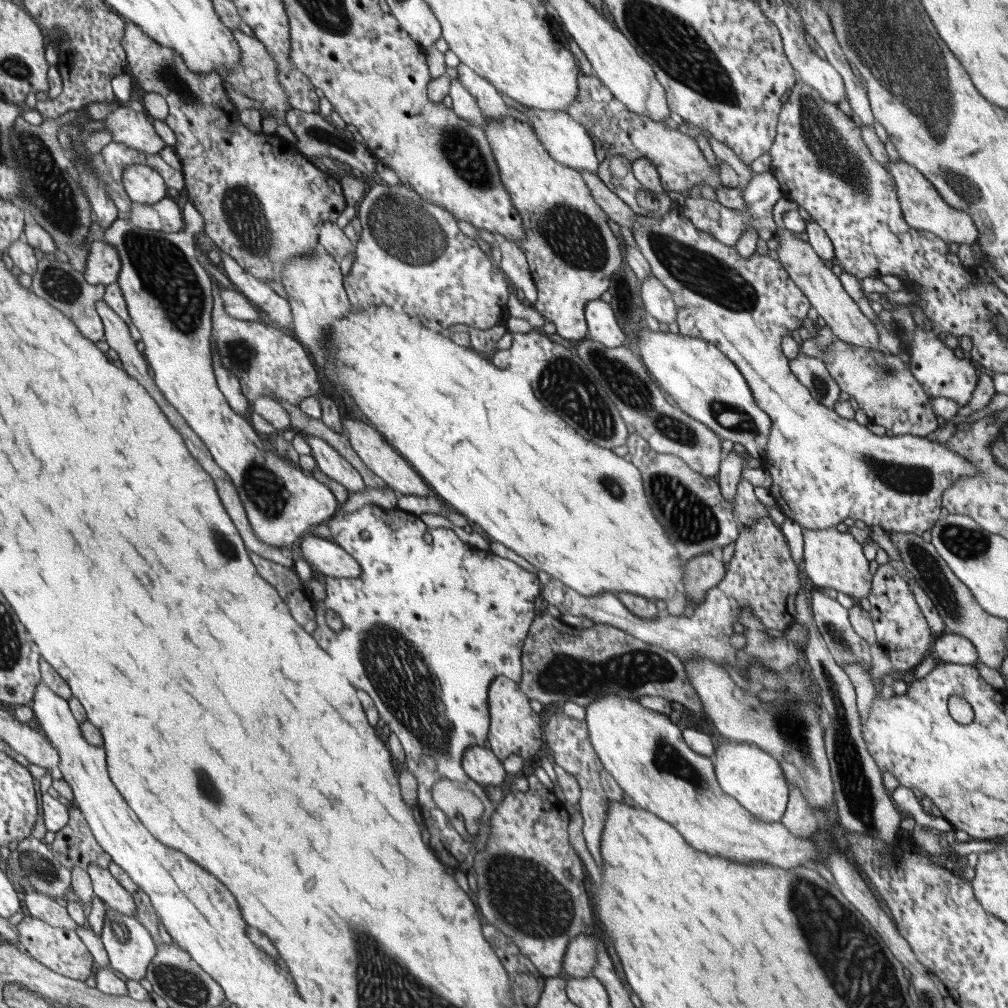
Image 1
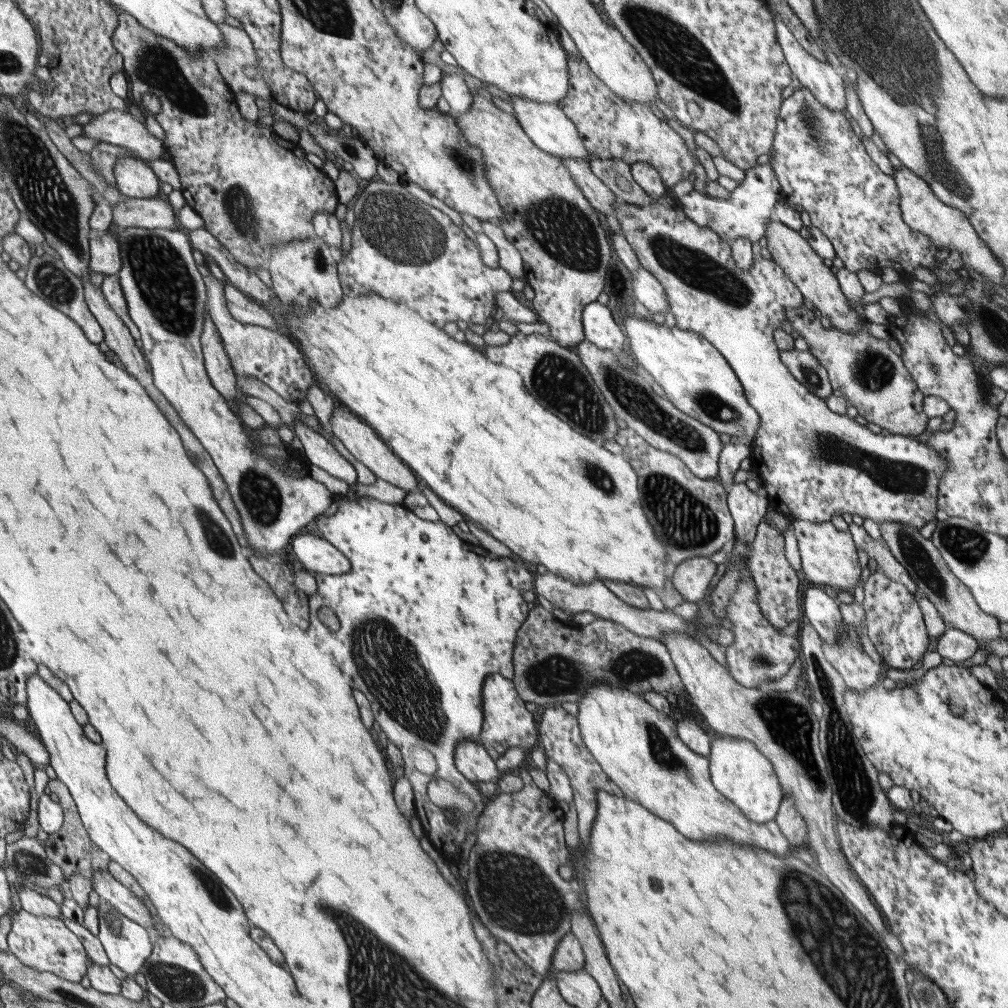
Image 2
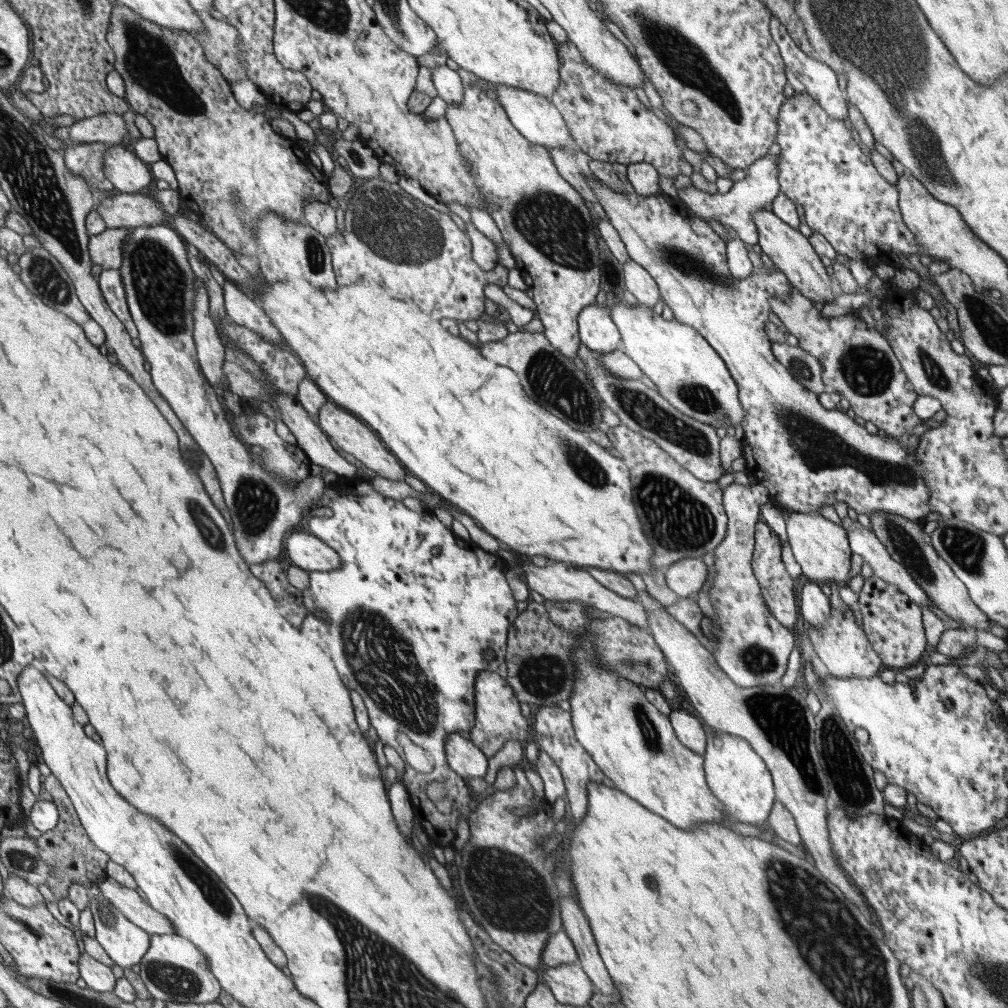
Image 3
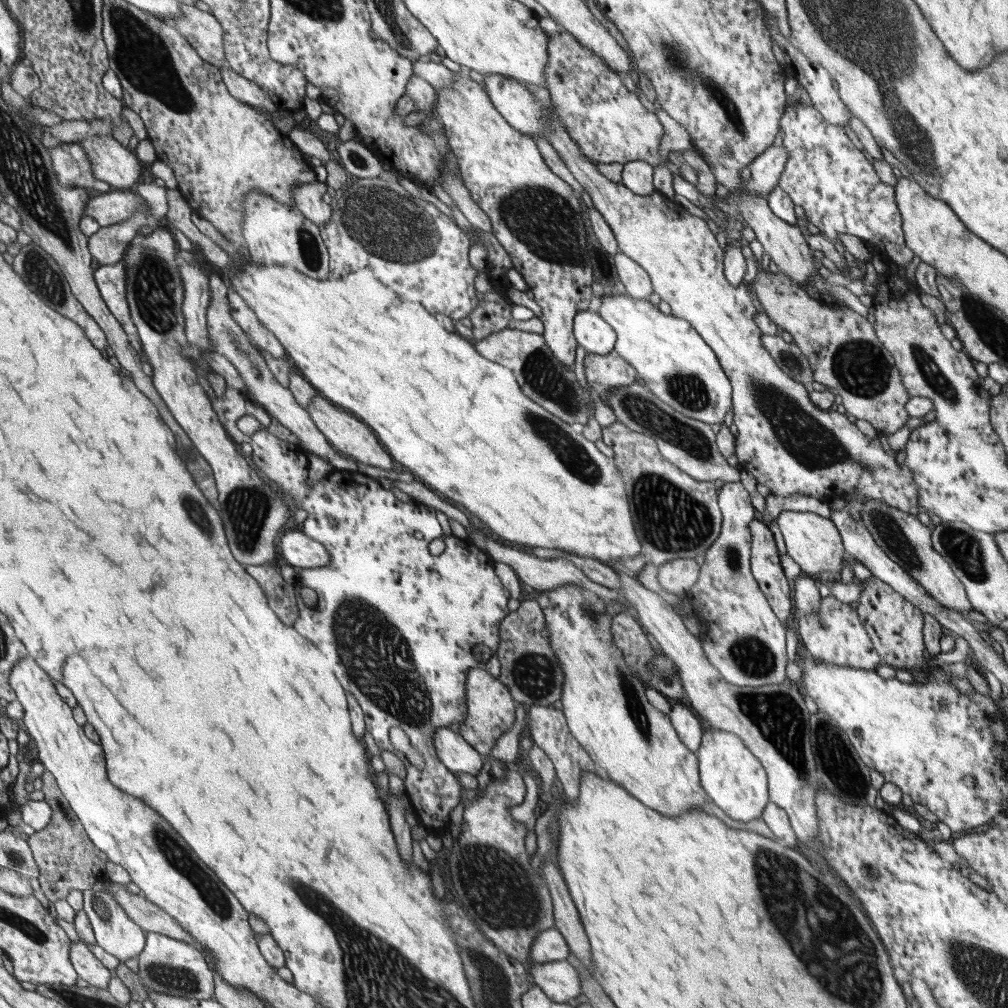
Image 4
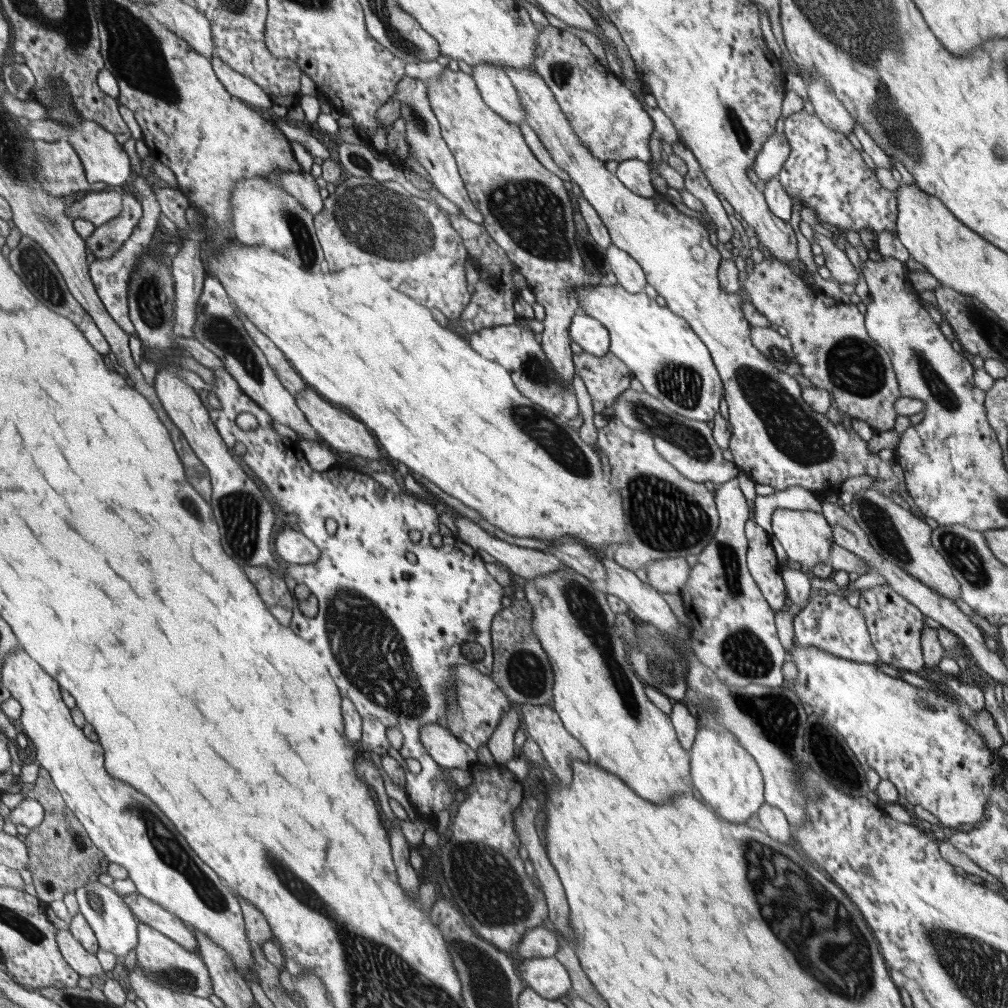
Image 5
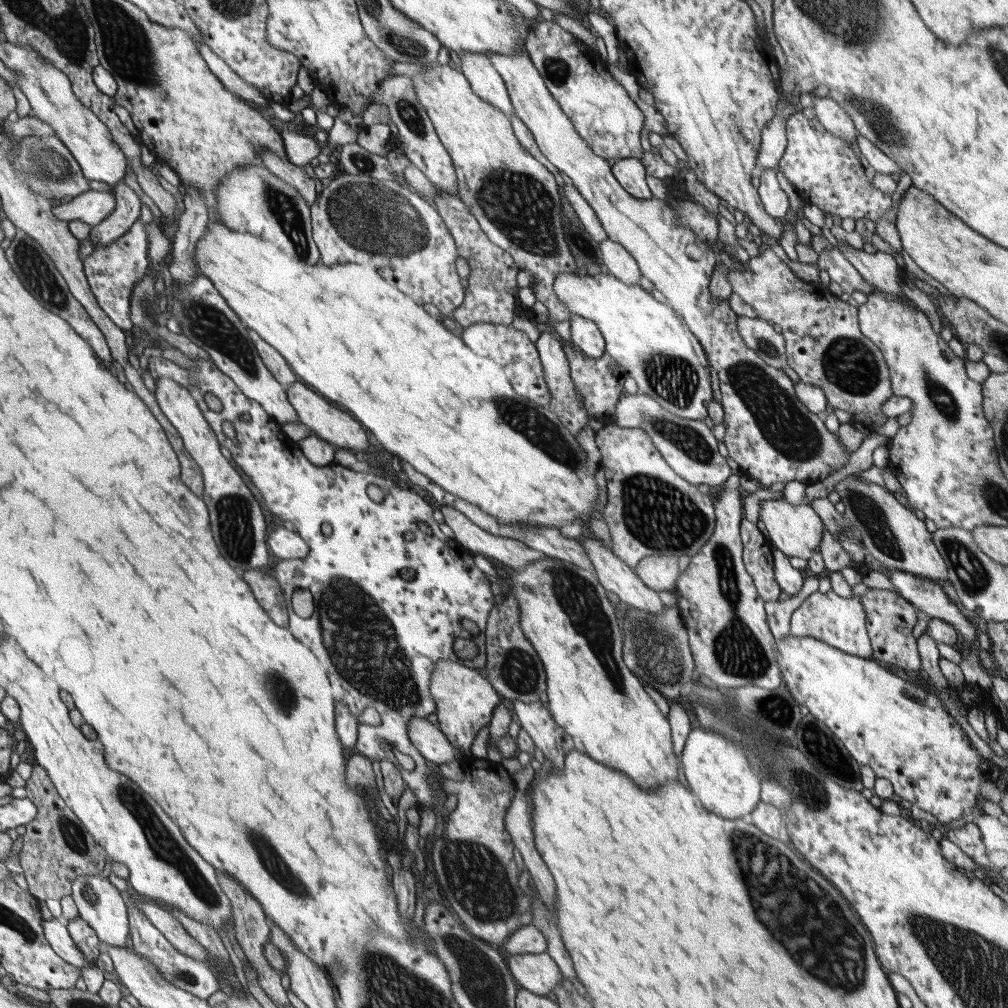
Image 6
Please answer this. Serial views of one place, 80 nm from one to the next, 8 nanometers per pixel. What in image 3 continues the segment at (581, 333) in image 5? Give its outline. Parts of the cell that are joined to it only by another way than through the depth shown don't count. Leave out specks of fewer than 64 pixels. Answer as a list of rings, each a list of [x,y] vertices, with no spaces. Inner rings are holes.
[[[588,306],[579,315],[579,336],[582,346],[598,354],[608,354],[621,348],[621,336],[618,327],[608,309]]]

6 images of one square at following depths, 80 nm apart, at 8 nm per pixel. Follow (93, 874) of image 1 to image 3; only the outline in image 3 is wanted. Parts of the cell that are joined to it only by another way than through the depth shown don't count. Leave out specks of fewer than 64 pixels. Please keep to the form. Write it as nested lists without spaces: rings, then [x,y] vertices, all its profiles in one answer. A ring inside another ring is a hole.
[[[108,875],[99,876],[96,884],[101,896],[118,907],[133,923],[143,927],[149,935],[176,933],[173,924],[166,916],[154,910],[136,891],[121,886]]]

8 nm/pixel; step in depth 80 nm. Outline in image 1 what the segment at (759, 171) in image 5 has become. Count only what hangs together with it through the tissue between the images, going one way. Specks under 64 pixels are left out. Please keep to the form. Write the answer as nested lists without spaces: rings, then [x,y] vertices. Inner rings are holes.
[[[770,171],[764,173],[754,172],[752,175],[752,180],[744,183],[743,192],[741,192],[746,201],[745,208],[728,208],[718,201],[713,202],[704,199],[704,197],[694,199],[687,196],[683,206],[684,216],[691,219],[700,230],[715,235],[726,246],[734,247],[742,233],[748,229],[756,229],[759,232],[759,238],[765,241],[776,238],[775,234],[778,228],[774,222],[773,213],[778,204],[785,203],[780,183]]]

